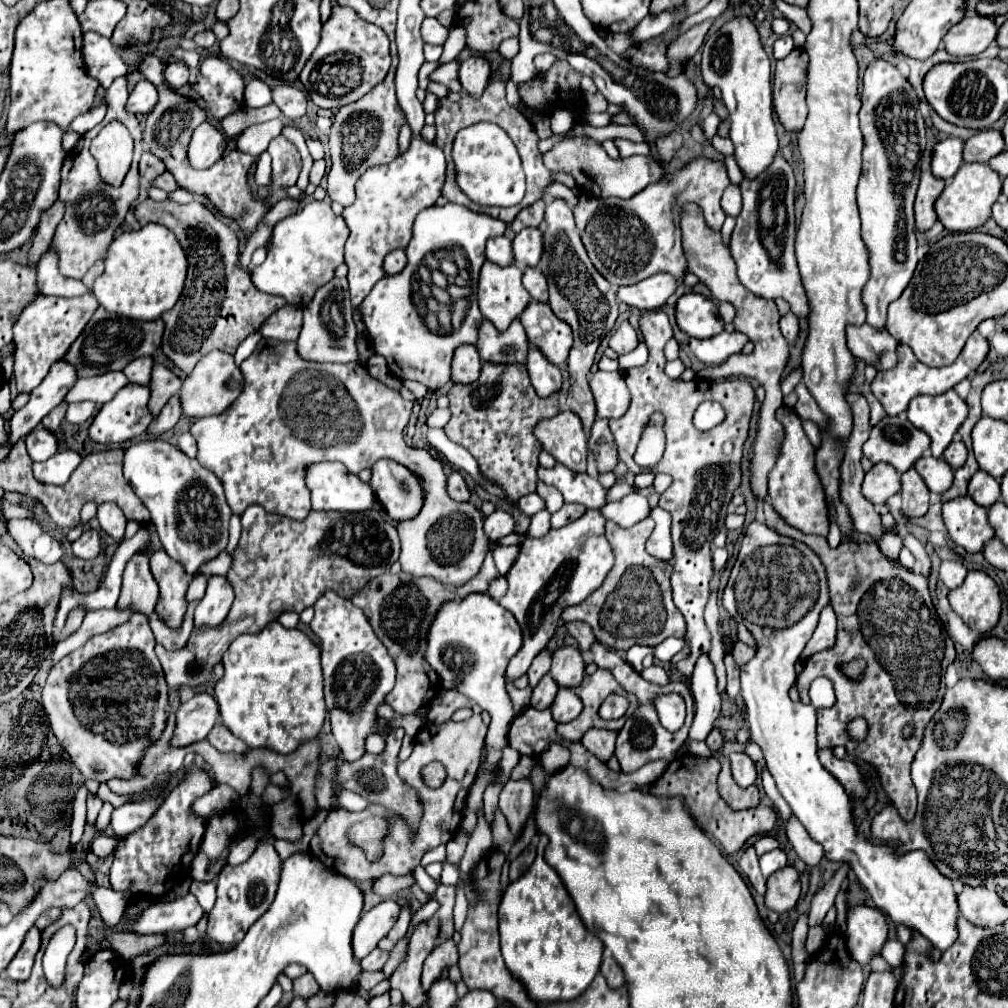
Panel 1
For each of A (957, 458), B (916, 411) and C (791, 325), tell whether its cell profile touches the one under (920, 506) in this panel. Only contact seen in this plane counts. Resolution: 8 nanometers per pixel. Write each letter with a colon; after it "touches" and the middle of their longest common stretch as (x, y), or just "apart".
A: apart
B: apart
C: apart

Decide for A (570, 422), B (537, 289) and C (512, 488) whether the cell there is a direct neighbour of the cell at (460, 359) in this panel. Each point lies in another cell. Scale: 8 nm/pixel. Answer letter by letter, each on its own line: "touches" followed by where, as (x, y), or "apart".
A: apart
B: apart
C: touches (471, 381)

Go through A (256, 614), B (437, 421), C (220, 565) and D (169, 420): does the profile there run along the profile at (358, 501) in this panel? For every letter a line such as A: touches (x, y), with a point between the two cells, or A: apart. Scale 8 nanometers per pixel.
A: touches (341, 511)
B: apart
C: apart
D: apart

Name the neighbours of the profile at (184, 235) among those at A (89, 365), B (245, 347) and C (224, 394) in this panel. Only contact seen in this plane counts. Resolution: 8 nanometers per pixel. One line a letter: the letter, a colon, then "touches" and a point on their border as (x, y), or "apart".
A: touches (163, 331)
B: touches (244, 339)
C: touches (208, 353)

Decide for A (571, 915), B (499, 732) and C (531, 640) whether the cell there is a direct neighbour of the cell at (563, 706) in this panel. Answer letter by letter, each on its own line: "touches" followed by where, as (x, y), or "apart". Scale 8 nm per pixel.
A: apart
B: apart
C: apart

